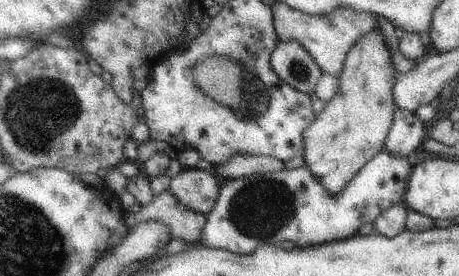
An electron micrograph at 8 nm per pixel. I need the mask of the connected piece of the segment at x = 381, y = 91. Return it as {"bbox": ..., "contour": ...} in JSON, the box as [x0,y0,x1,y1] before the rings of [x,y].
{"bbox":[303,31,399,195],"contour":[[[371,31],[371,35],[363,35],[347,54],[337,95],[326,103],[323,111],[316,114],[311,127],[303,131],[304,165],[331,195],[339,195],[363,166],[384,149],[387,135],[393,125],[395,111],[399,109],[393,99],[393,85],[397,74],[393,69],[393,59],[385,35],[381,31]]]}

